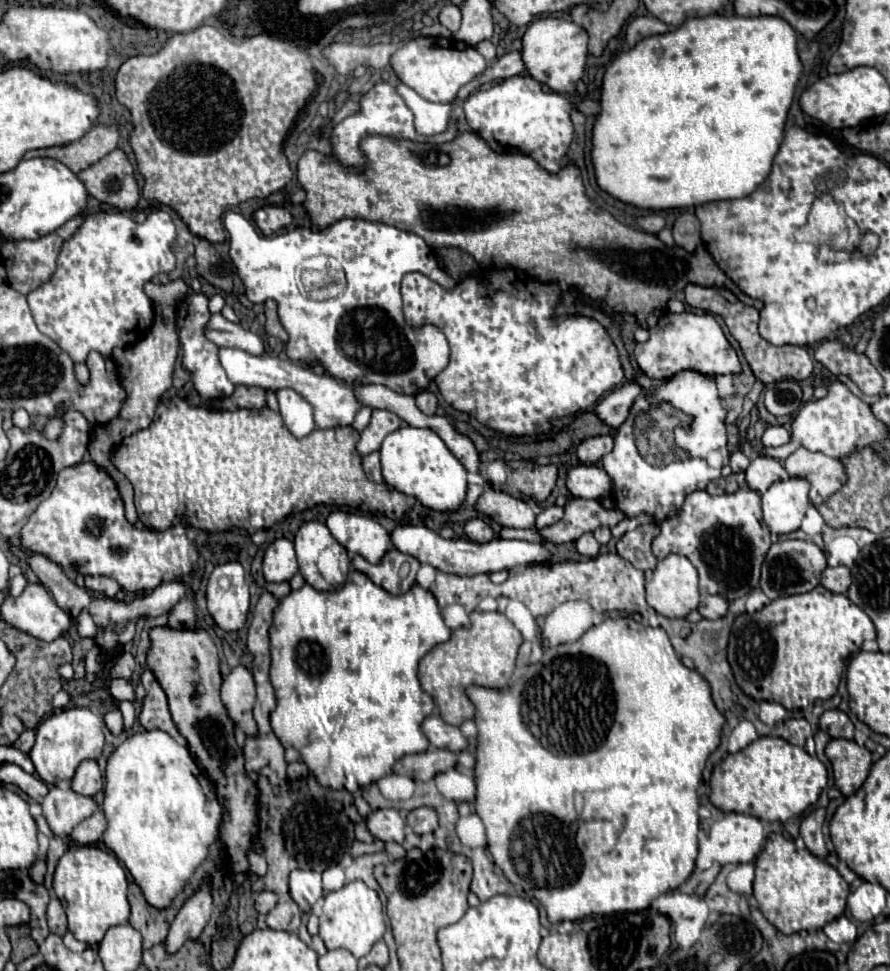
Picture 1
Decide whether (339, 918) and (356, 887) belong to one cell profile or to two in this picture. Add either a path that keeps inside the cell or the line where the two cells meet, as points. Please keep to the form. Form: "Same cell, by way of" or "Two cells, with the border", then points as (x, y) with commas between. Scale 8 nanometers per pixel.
Same cell, by way of (351, 903)

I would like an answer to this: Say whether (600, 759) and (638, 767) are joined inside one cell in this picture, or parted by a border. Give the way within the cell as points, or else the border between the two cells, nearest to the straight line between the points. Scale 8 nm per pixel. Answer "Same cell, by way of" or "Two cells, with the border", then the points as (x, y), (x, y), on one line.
Same cell, by way of (619, 753)

